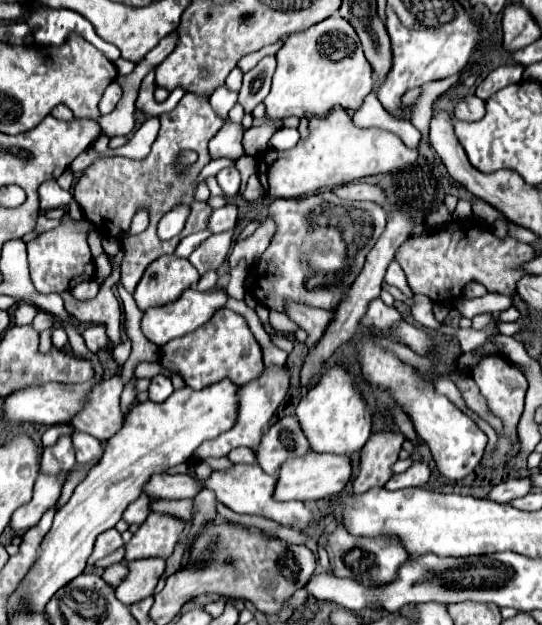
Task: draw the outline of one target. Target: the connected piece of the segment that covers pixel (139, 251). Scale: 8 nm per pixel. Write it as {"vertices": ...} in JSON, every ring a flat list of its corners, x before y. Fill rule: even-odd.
{"vertices":[[185,93,173,111,161,115,159,135,151,147,151,153,145,159,137,161,137,159,121,157,121,155,99,159,93,165,89,165,83,171,83,177,77,181,73,197,83,209,85,219,91,221,101,235,119,239,125,251,123,261,121,261,121,283,129,293,135,291,149,263,153,263,161,255,173,255,183,237,207,227,207,221,213,209,207,205,207,201,195,199,195,189,197,189,197,177,201,169,211,161,207,143,221,129,223,123,225,121,221,121,215,115,213,107,209,105,205,97,199,97,195,93],[183,149,195,149,201,153,201,157,199,157,199,165,191,167,189,175,179,177,175,173,175,157],[179,203,185,203,191,207,191,223,189,227,185,227,185,231,177,235,177,239,161,241,157,237,157,223,167,211,171,211],[139,209,145,209,149,213,149,227,137,235,137,245,133,245,133,235,129,235,129,225,131,225,133,215]]}

